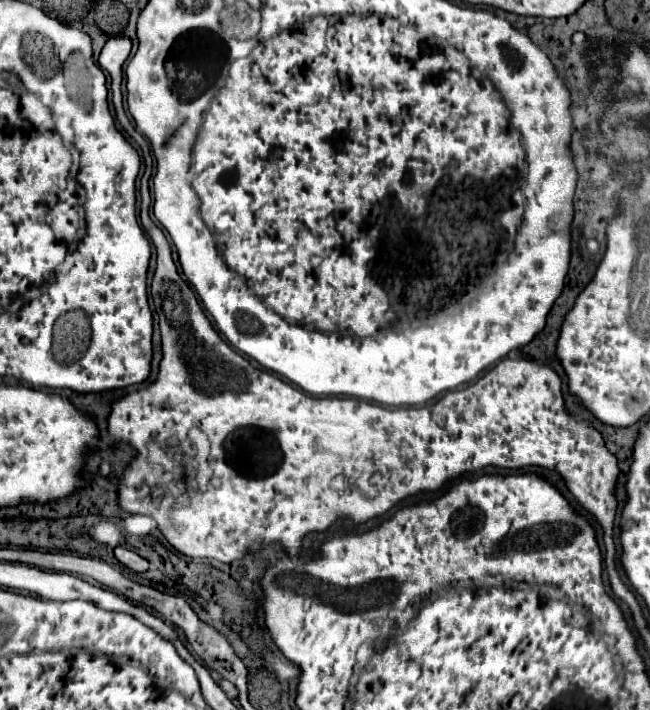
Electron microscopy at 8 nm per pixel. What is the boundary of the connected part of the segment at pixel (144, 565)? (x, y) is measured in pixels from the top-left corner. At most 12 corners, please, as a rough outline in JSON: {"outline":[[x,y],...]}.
{"outline":[[124,546],[114,550],[116,558],[134,572],[146,572],[148,560]]}

